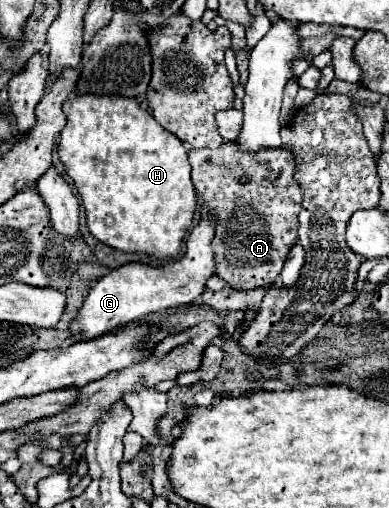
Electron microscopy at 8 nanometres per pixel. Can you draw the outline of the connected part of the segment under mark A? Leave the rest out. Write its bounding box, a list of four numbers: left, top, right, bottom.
[188,141,302,289]

